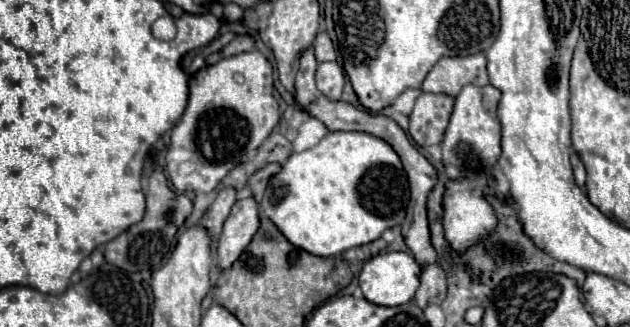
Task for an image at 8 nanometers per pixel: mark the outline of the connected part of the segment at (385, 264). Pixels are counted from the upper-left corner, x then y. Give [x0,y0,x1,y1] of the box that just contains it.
[358,251,420,307]

